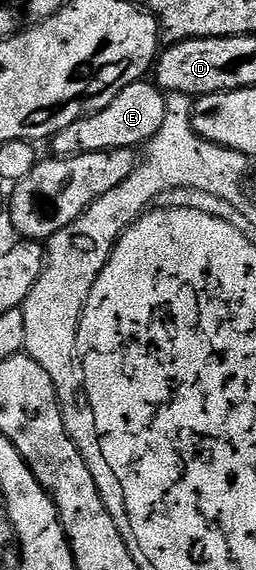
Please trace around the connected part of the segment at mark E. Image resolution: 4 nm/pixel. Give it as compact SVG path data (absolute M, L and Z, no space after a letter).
M137 82L126 86L126 90L122 90L122 94L118 94L118 98L114 98L114 102L110 102L110 106L106 106L97 112L91 112L90 115L83 116L81 120L70 122L70 126L58 130L55 136L51 137L51 151L58 156L77 156L87 152L109 152L115 148L143 146L147 144L151 136L158 134L158 130L162 126L162 118L166 118L165 99L165 93L155 83Z

